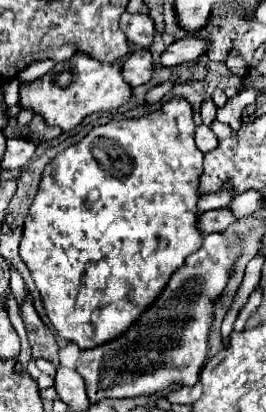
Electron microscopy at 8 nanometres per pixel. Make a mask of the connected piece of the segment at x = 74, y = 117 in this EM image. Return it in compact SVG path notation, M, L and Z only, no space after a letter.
M75 54L65 62L57 62L53 70L35 82L23 82L19 88L19 106L41 116L47 126L73 130L87 114L121 106L131 96L131 88L121 80L121 64L103 64L91 56Z

